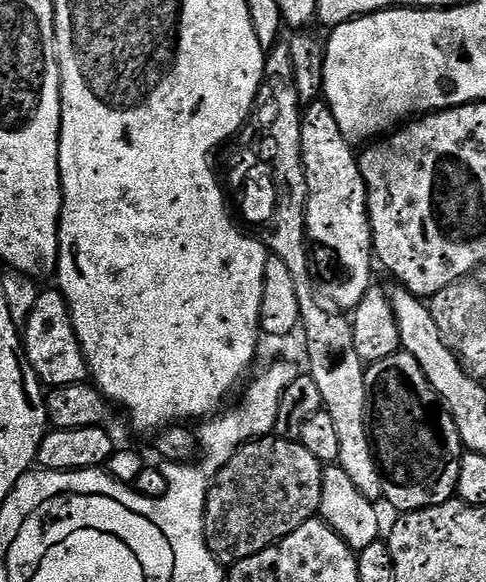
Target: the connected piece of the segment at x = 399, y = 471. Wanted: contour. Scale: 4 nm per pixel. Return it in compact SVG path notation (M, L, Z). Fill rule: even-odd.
M398 350L395 354L391 354L387 358L377 360L374 364L368 365L365 369L365 389L367 390L367 410L365 411L365 423L369 426L369 442L373 445L373 457L377 463L379 474L383 478L383 497L393 508L398 508L398 513L418 512L424 508L431 506L439 506L446 504L448 500L457 496L457 483L459 482L459 462L463 445L459 438L459 430L455 430L455 422L451 418L451 414L447 411L444 404L437 397L437 391L430 386L427 378L423 374L423 370L419 366L419 362L415 362L415 358L411 358L411 354L404 350Z

